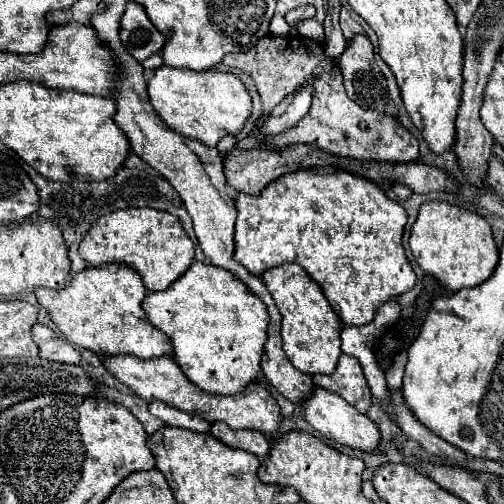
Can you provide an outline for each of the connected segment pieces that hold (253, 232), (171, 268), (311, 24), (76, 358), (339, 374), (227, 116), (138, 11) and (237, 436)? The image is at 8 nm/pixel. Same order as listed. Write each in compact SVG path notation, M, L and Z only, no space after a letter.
M314 167L314 169L300 169L296 173L290 173L290 175L282 175L280 179L272 181L260 195L246 195L246 193L238 193L236 195L236 211L238 211L238 219L236 219L236 253L234 253L234 259L238 263L242 263L250 273L256 273L256 275L262 275L266 269L270 267L276 267L280 263L298 263L302 265L308 275L322 287L326 299L330 301L334 313L346 323L346 325L366 325L374 319L376 311L380 309L380 305L384 305L386 301L390 299L396 299L400 297L402 293L410 291L414 285L416 285L416 273L404 253L404 247L402 247L402 235L404 235L404 227L406 227L406 211L402 205L398 205L396 201L388 199L386 193L372 181L360 177L360 175L352 175L352 173L346 173L346 171L334 171L334 169L324 169L324 167Z
M132 207L100 217L80 243L80 257L92 267L102 263L126 265L142 277L148 291L164 291L194 263L194 243L178 217L150 207Z
M306 19L306 21L300 21L296 25L296 31L306 37L306 39L312 39L312 41L323 42L324 28L323 25L316 21L316 19Z
M36 323L32 327L32 339L40 349L40 357L48 361L58 361L58 363L80 363L80 351L68 343L64 337L58 337L52 329L48 329L42 323Z
M342 355L336 371L332 375L314 375L312 377L318 387L330 389L344 397L350 405L354 405L360 413L366 413L372 405L372 395L368 389L368 383L364 379L364 373L360 369L360 363L354 357Z
M162 65L148 79L148 97L154 111L170 129L178 131L180 135L198 139L210 147L216 147L224 133L238 133L252 109L250 95L240 77L216 69L200 73Z
M132 1L126 3L126 11L120 19L120 39L126 51L140 63L150 55L160 53L166 43L164 35L154 29L152 21L144 13L144 7Z
M216 421L210 425L210 433L220 439L222 443L226 443L228 447L234 447L234 449L244 449L244 451L250 451L254 453L256 457L264 459L270 451L270 445L268 445L268 439L264 433L260 431L252 431L252 429L230 429L228 425Z

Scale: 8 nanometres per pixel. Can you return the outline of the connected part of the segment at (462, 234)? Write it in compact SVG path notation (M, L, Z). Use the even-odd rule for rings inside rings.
M446 201L422 203L418 219L412 227L410 249L420 269L440 279L448 291L484 283L494 273L498 263L498 247L494 243L490 223L468 209Z

